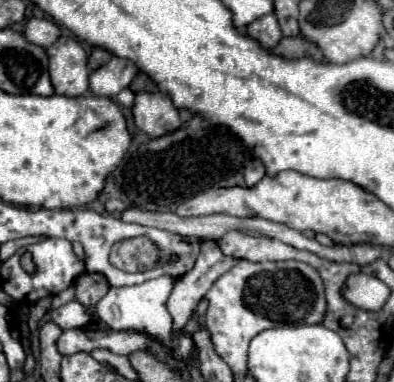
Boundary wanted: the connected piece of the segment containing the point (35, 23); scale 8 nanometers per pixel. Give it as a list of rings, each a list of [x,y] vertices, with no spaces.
[[[31,18],[31,20],[25,24],[23,34],[25,34],[25,38],[27,38],[29,42],[47,48],[47,46],[51,46],[51,44],[61,36],[61,30],[59,30],[57,24],[53,26],[51,20]]]

